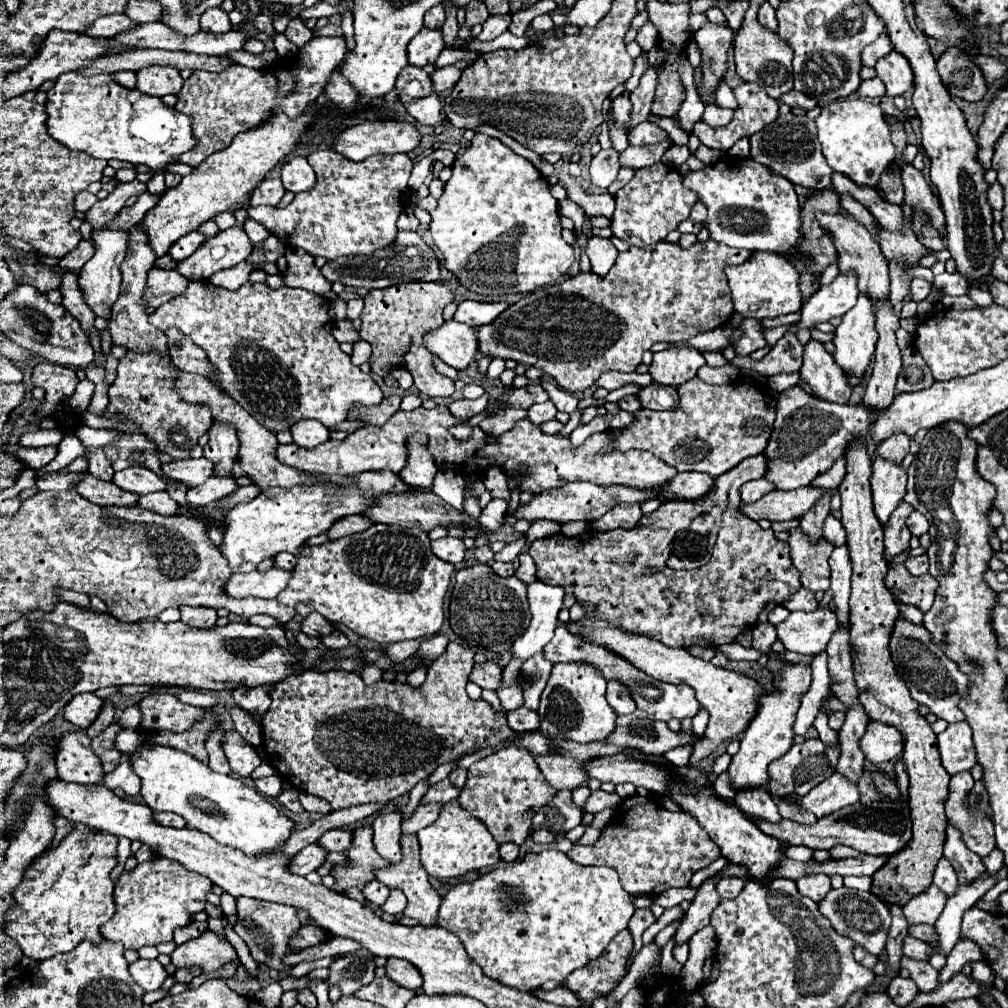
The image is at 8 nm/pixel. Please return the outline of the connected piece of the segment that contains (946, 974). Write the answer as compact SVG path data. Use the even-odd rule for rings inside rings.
M959 936L955 948L953 948L951 954L947 956L947 964L945 964L945 968L939 972L939 976L941 976L941 984L947 982L947 978L955 976L955 974L963 968L963 964L967 964L967 962L975 962L975 960L985 960L985 958L983 958L983 952L979 950L979 946L975 946L975 942L971 942L971 940L967 940L967 938Z

